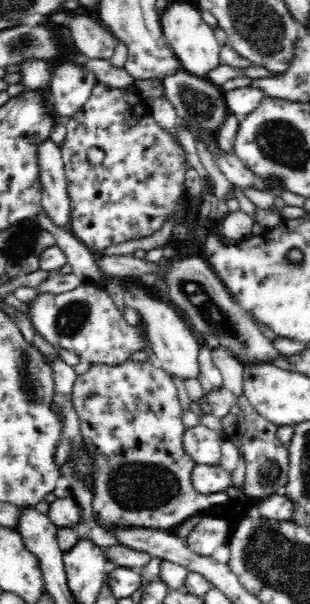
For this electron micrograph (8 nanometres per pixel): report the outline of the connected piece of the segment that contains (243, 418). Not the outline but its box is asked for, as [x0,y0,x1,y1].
[221,395,288,502]

